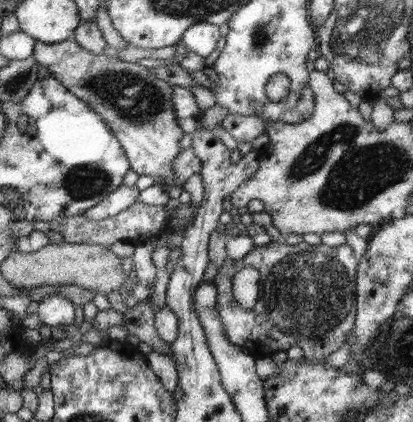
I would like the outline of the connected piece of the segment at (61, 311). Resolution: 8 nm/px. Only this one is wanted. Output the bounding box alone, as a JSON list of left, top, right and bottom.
[38,294,78,327]

